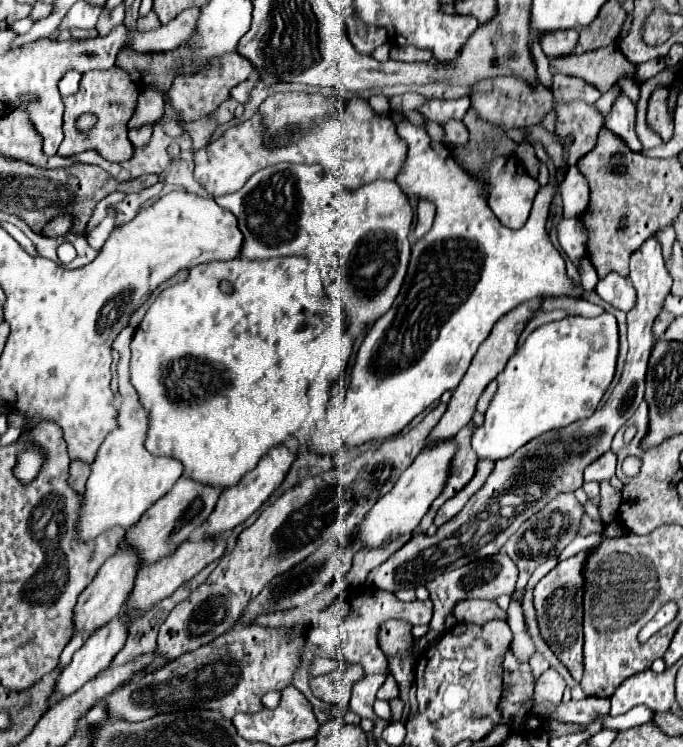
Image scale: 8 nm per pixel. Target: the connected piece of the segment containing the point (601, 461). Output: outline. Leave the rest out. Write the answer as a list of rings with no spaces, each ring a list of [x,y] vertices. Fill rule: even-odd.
[[[610,450],[610,452],[602,454],[598,460],[594,460],[594,464],[590,464],[584,470],[584,480],[586,482],[590,482],[590,480],[596,480],[596,482],[610,480],[614,476],[614,470],[616,470],[616,454]]]

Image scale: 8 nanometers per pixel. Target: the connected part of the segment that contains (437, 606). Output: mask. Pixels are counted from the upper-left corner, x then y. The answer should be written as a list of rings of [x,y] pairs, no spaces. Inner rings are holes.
[[[502,552],[494,554],[494,556],[486,556],[482,560],[474,560],[462,568],[450,570],[450,572],[442,572],[440,576],[436,576],[434,580],[426,582],[426,588],[430,592],[430,600],[434,602],[434,618],[430,622],[430,632],[418,640],[420,650],[426,650],[430,644],[434,644],[434,640],[438,640],[438,636],[442,636],[444,628],[444,620],[452,614],[454,606],[462,600],[470,600],[470,598],[478,598],[478,600],[496,600],[502,594],[512,594],[514,586],[518,580],[518,568],[516,564]]]

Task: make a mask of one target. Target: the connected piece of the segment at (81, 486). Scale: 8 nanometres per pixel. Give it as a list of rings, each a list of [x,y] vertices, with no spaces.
[[[74,460],[74,462],[70,464],[70,482],[68,482],[68,484],[70,484],[76,492],[84,494],[84,492],[86,492],[88,474],[90,474],[90,466],[88,466],[86,462]]]

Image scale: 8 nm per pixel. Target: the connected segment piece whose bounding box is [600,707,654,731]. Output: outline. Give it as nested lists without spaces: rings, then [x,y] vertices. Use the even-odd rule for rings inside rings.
[[[634,707],[617,717],[606,716],[606,718],[600,718],[600,722],[604,722],[610,729],[622,731],[650,722],[652,718],[654,718],[654,712],[650,708]]]

